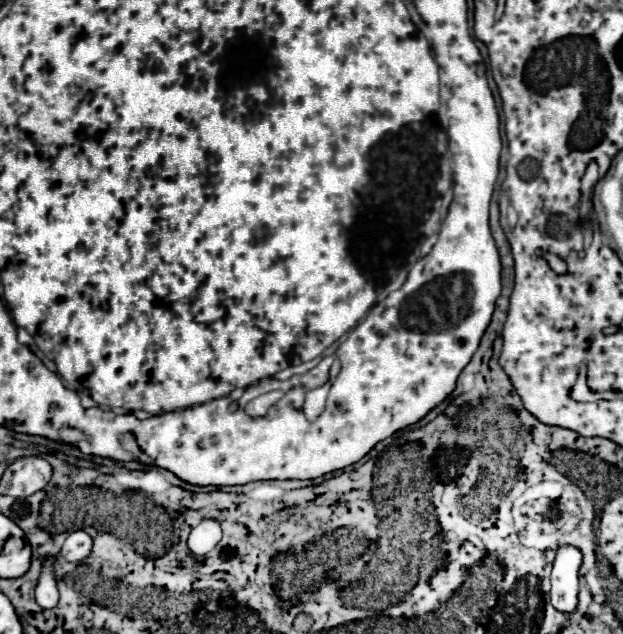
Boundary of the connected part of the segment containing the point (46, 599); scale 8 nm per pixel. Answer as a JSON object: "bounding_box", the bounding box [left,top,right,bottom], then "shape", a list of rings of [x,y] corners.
{"bounding_box":[35,558,59,608],"shape":[[[49,558],[43,566],[43,572],[41,572],[41,578],[39,578],[39,584],[35,588],[35,600],[41,608],[55,608],[57,602],[59,602],[59,592],[57,592],[57,582],[55,582],[55,576],[51,572],[51,564],[53,564],[53,558]]]}

